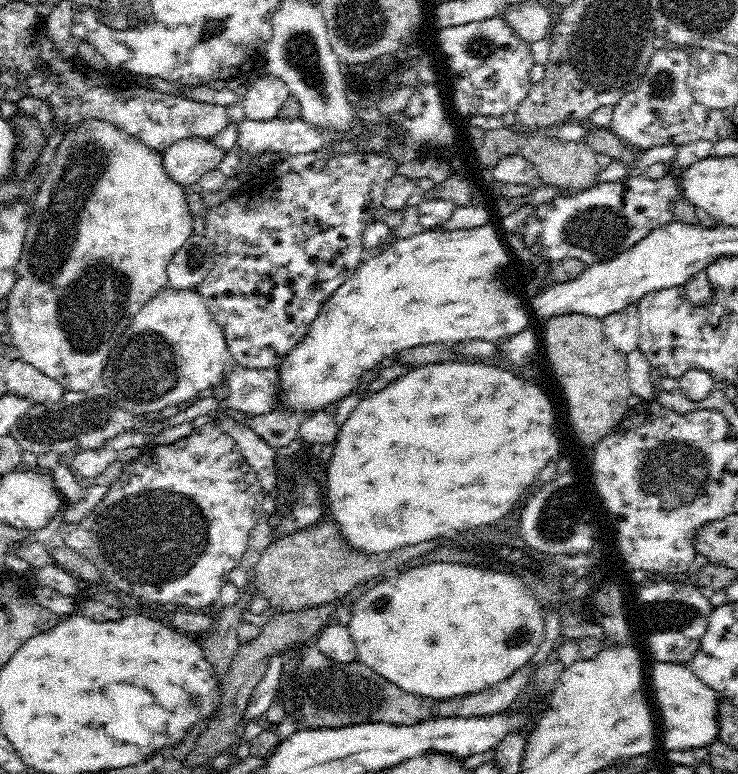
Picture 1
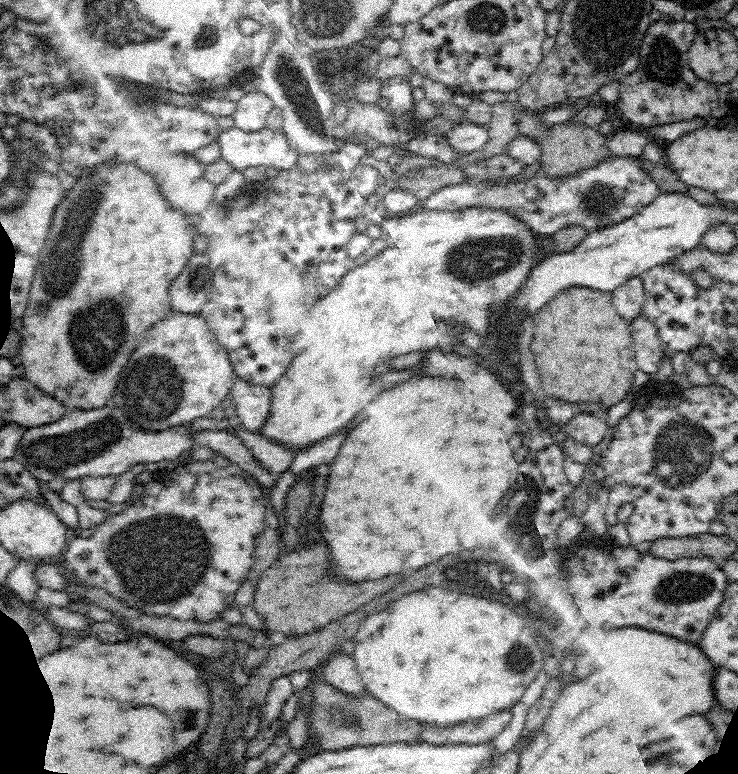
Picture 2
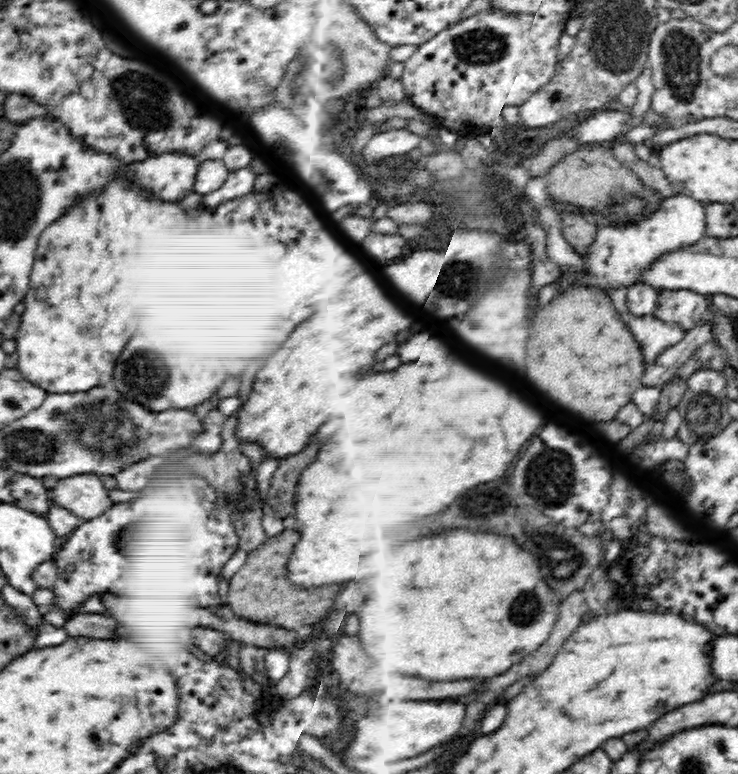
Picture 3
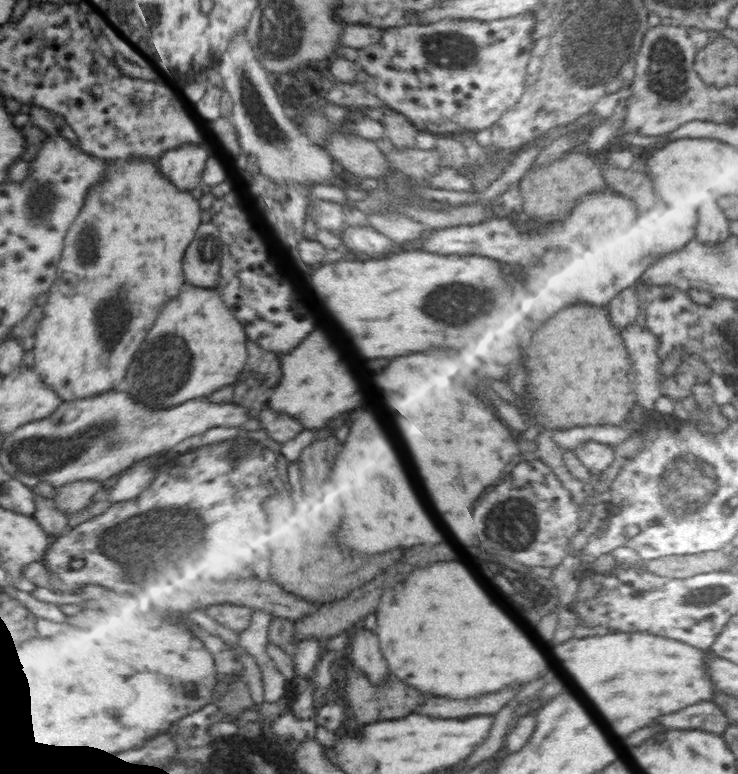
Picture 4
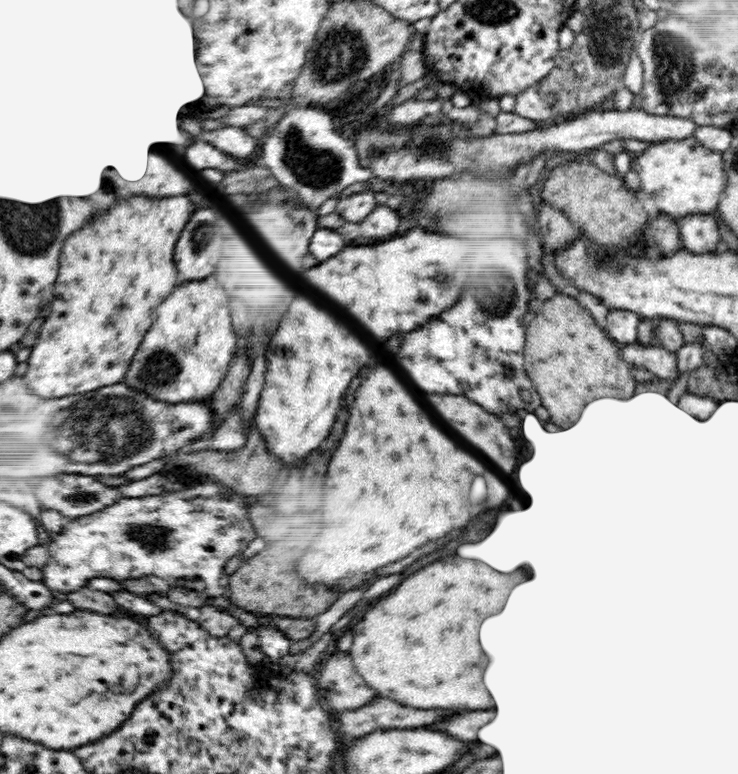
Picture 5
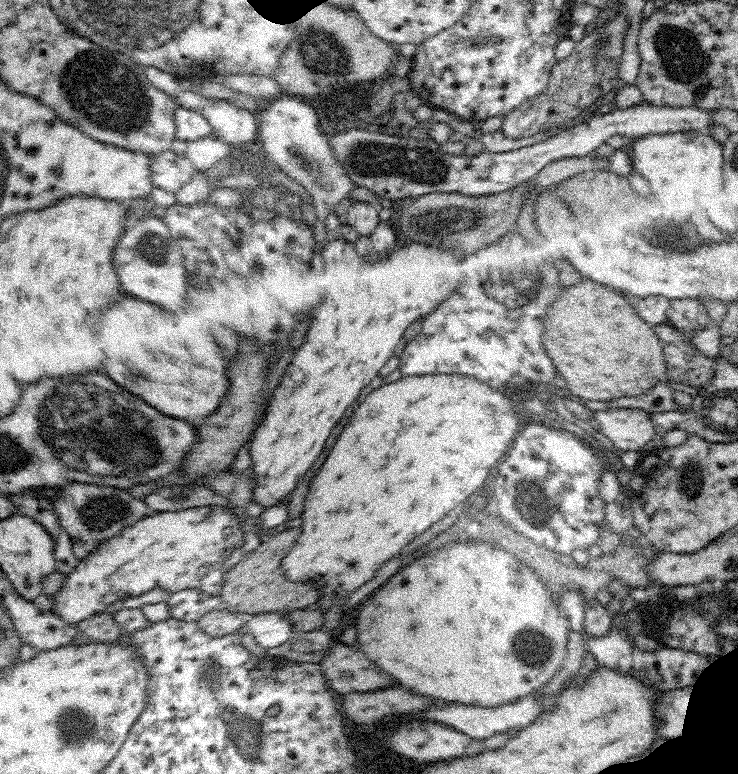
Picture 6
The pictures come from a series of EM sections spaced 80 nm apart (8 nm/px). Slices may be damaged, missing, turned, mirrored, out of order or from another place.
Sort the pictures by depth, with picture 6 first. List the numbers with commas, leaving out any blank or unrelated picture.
6, 5, 3, 4, 2, 1

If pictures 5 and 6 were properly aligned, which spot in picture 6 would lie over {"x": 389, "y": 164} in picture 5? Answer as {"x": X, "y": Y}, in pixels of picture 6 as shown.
{"x": 384, "y": 177}

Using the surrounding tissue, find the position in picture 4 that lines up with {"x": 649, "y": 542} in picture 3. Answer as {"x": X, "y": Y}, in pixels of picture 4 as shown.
{"x": 619, "y": 581}

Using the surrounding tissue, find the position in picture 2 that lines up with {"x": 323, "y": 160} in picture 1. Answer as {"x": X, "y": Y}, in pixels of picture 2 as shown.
{"x": 308, "y": 172}

